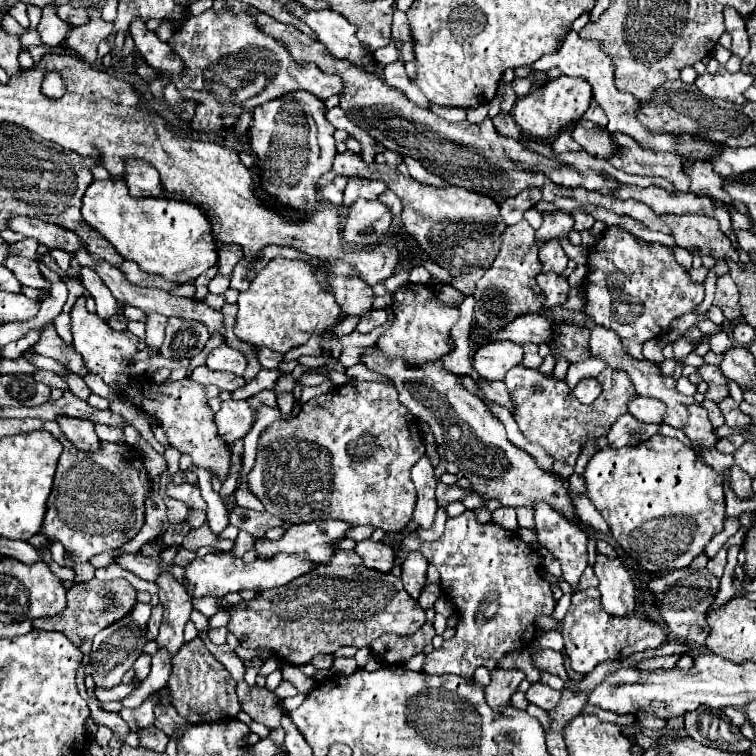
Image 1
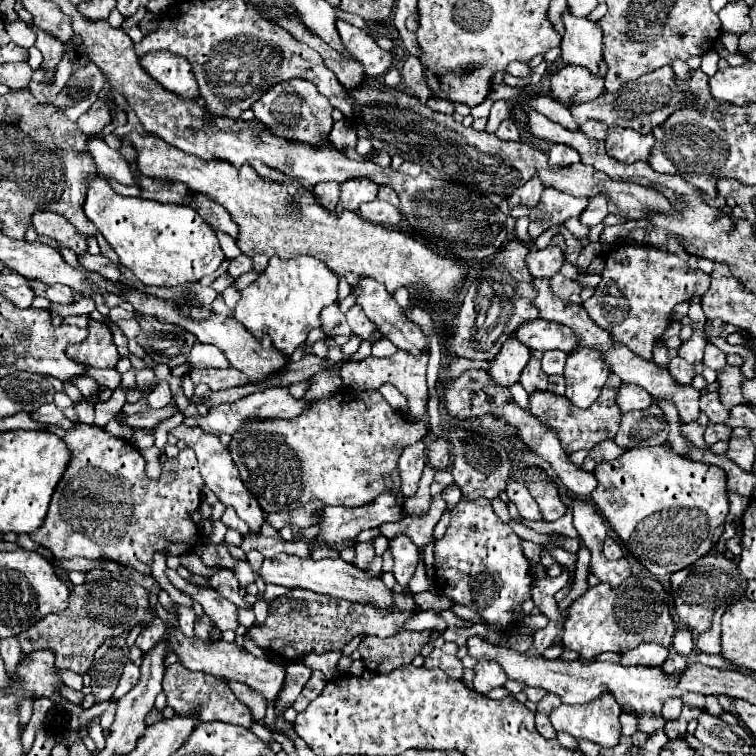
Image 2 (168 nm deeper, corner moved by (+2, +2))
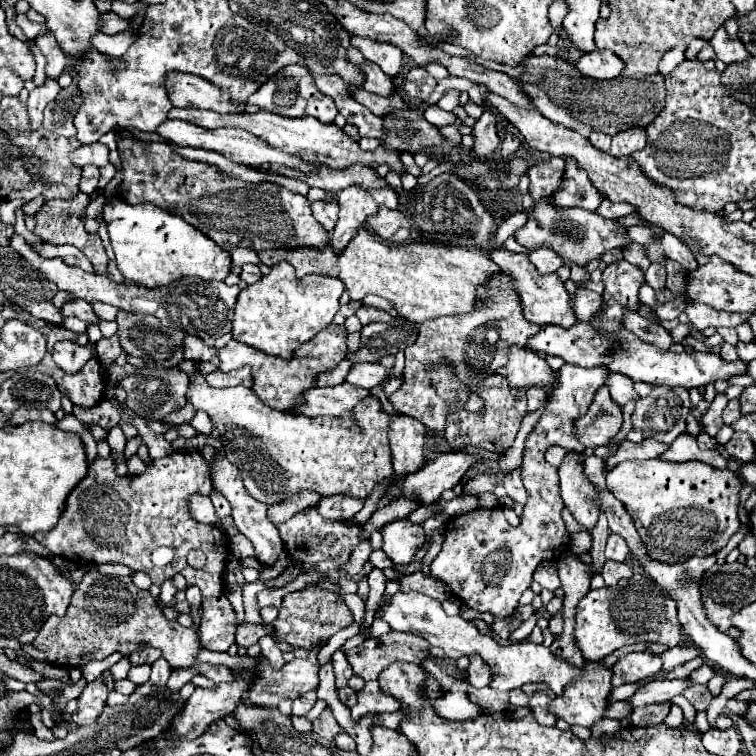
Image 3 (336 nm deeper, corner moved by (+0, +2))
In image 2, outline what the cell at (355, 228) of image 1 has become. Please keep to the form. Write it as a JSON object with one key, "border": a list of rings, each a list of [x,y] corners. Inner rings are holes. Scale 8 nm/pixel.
{"border":[[[381,200],[365,202],[363,206],[359,206],[359,214],[363,220],[369,220],[381,226],[395,226],[401,220],[401,212],[389,202],[381,202]]]}

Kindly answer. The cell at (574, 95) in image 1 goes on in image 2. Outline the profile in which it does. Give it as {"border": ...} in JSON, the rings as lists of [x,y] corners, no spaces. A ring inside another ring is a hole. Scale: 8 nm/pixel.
{"border":[[[565,66],[551,76],[551,98],[565,106],[595,100],[603,92],[603,74],[595,76],[583,66]]]}

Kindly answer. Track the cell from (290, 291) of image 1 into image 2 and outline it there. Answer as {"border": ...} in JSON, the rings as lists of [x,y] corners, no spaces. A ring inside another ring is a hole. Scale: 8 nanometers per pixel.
{"border":[[[273,256],[265,272],[261,272],[259,278],[241,292],[241,300],[237,302],[233,316],[257,338],[261,338],[265,330],[269,330],[273,346],[277,350],[283,350],[283,354],[291,356],[295,348],[299,348],[307,340],[307,334],[313,328],[321,326],[321,310],[335,304],[335,300],[337,276],[327,270],[325,262],[319,262],[311,256],[299,256],[289,260]]]}

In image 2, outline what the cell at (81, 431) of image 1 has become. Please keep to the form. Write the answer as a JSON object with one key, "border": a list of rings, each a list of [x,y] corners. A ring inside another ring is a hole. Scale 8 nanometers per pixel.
{"border":[[[43,404],[41,408],[31,412],[31,418],[37,422],[45,422],[45,424],[55,424],[63,430],[71,430],[71,426],[75,426],[69,418],[63,416],[63,412],[55,406],[55,404]]]}

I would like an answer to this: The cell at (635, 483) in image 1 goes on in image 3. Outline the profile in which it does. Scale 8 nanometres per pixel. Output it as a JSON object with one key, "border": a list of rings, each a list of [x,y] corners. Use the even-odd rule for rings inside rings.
{"border":[[[661,458],[631,460],[621,462],[609,470],[607,486],[629,510],[629,516],[633,518],[639,534],[643,536],[643,542],[647,544],[649,556],[663,562],[681,562],[691,554],[715,554],[741,526],[737,508],[743,476],[727,468],[717,470],[703,462],[679,464]],[[665,530],[671,530],[673,536],[667,536]]]}

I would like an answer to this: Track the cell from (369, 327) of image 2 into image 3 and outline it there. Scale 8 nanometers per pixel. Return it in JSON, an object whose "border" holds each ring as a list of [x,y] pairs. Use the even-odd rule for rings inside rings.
{"border":[[[361,306],[355,316],[361,320],[361,324],[371,324],[371,322],[389,322],[391,316],[385,310],[377,310],[377,308],[369,308],[369,306]]]}

